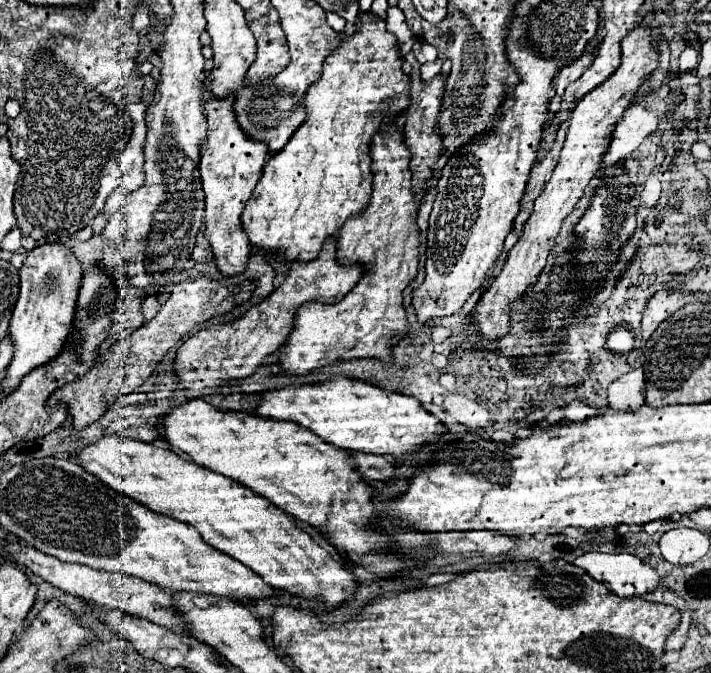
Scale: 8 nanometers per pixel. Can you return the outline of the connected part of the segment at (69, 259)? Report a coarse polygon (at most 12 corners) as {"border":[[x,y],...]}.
{"border":[[65,244],[19,270],[3,392],[49,362],[69,334],[81,272]]}

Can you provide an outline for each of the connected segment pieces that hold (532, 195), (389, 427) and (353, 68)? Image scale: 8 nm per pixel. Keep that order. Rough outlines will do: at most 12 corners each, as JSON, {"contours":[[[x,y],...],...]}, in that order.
{"contours":[[[573,108],[559,127],[553,148],[529,174],[521,212],[515,228],[521,230],[533,212],[533,202],[541,194],[565,142]],[[347,376],[253,412],[343,450],[403,458],[447,432],[417,398]],[[373,12],[305,92],[245,210],[253,246],[317,258],[367,206],[371,142],[409,104]]]}

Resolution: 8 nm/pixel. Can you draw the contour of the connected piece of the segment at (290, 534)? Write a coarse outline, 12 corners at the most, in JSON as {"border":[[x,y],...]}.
{"border":[[149,442],[73,460],[273,588],[339,606],[353,574],[281,508]]}

